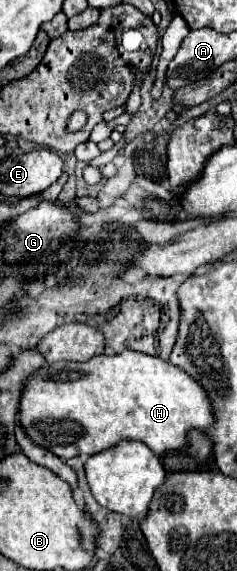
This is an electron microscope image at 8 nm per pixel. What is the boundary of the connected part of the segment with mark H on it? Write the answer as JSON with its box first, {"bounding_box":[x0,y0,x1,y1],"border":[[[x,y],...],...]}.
{"bounding_box":[17,350,211,460],"border":[[[125,350],[113,356],[95,356],[87,362],[55,362],[33,372],[23,390],[17,412],[17,422],[27,438],[37,446],[53,452],[55,456],[67,460],[73,456],[91,456],[97,454],[119,440],[139,440],[145,442],[155,454],[167,450],[181,450],[187,442],[185,436],[189,430],[207,430],[211,426],[211,410],[205,390],[181,368],[173,368],[161,358],[153,358],[143,352]]]}

